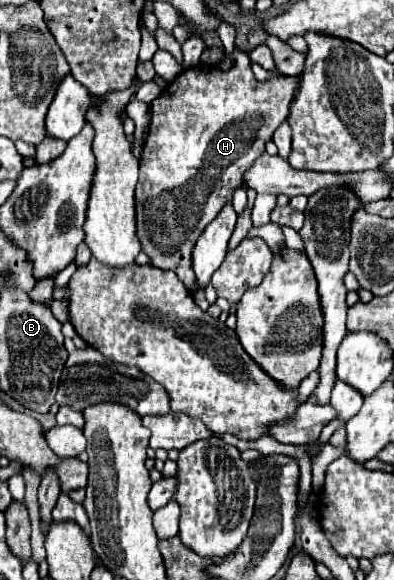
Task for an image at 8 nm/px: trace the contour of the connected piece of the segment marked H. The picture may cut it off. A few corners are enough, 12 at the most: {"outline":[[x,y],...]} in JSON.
{"outline":[[183,70],[151,102],[137,232],[191,290],[197,236],[287,118],[295,76]]}

